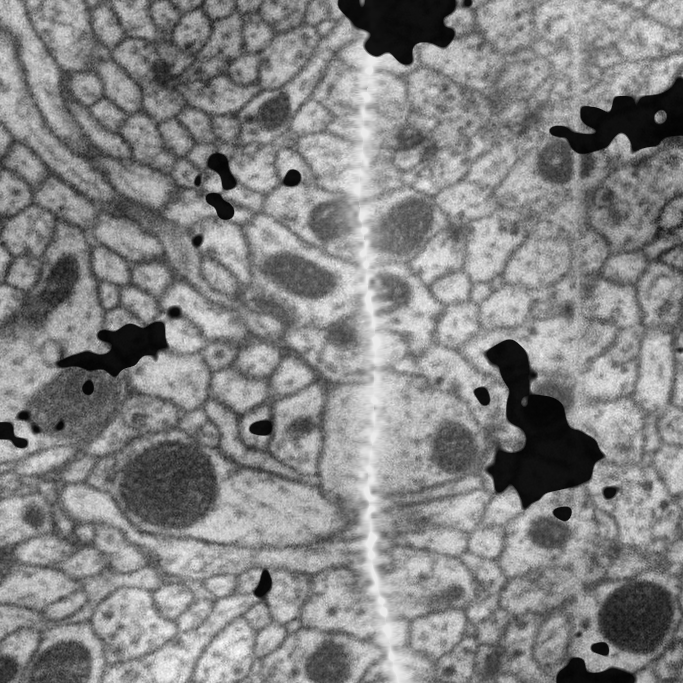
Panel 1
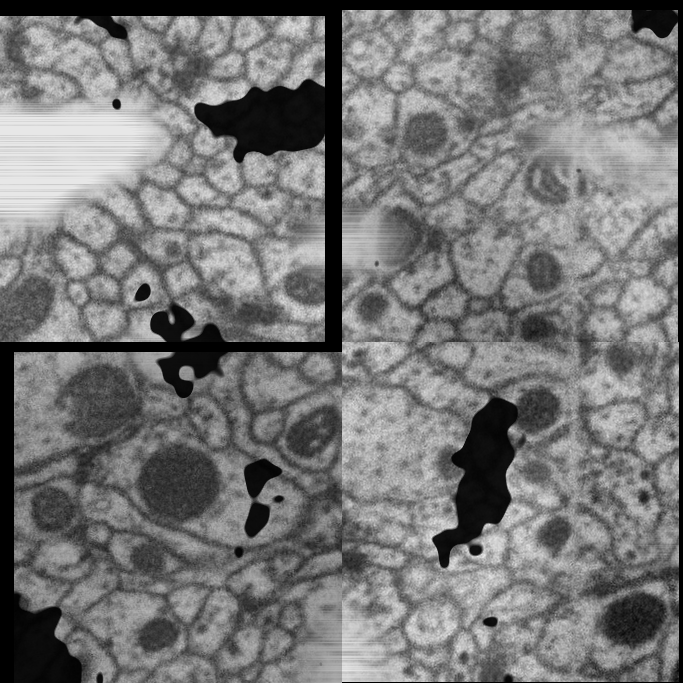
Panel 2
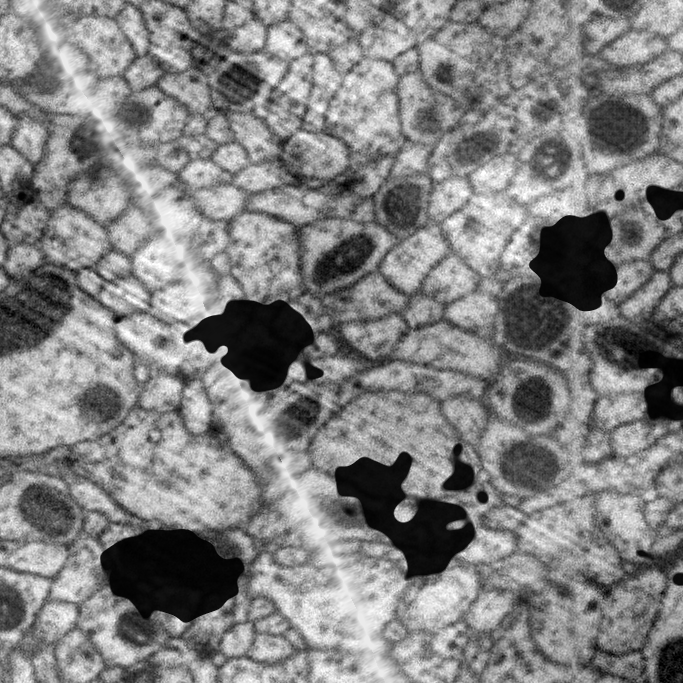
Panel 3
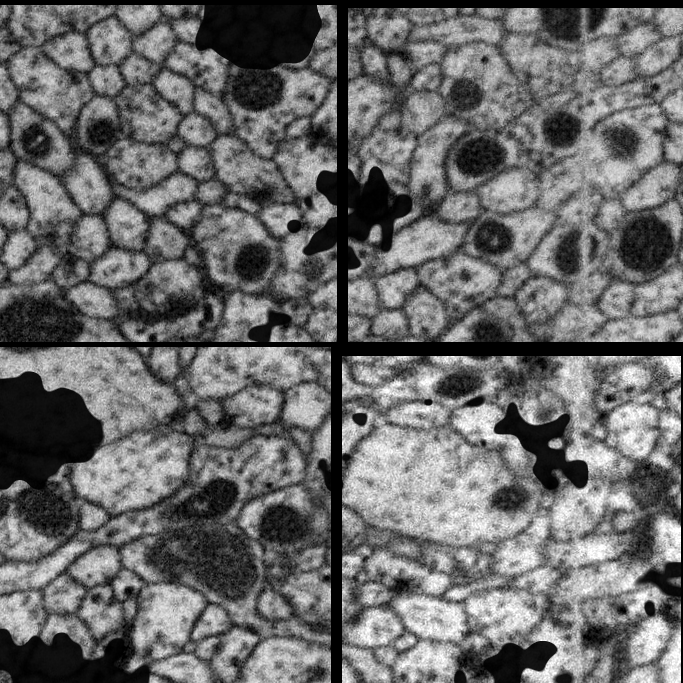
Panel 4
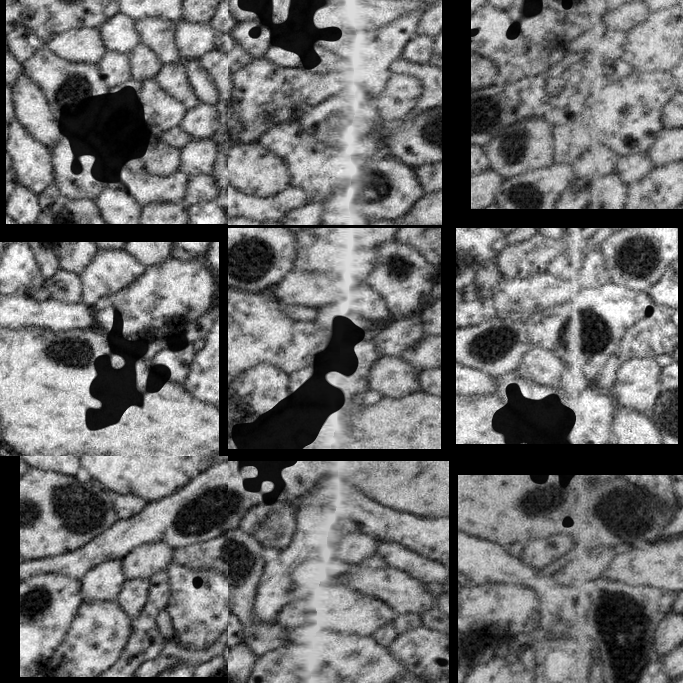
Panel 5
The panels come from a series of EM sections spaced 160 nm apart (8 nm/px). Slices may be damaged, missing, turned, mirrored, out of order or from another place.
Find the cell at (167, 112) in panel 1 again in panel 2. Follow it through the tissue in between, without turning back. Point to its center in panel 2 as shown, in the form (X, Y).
(136, 98)

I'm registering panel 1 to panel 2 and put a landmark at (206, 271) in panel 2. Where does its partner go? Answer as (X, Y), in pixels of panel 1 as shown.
(224, 267)

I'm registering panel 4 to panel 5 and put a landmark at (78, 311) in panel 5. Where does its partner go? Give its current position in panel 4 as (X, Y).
(83, 293)

